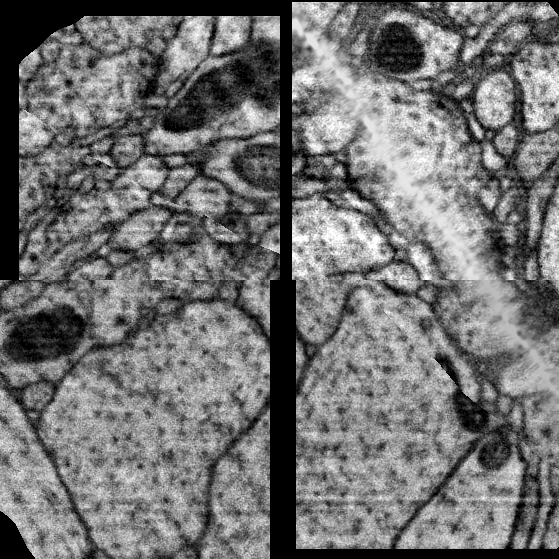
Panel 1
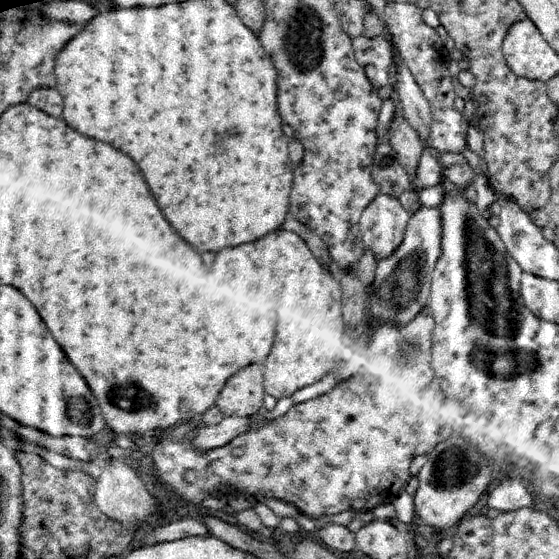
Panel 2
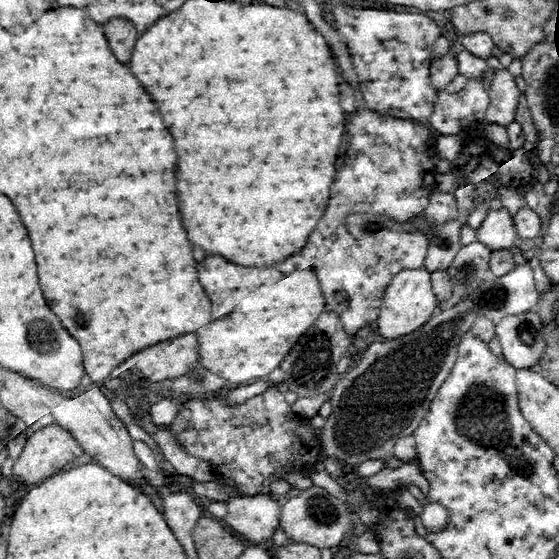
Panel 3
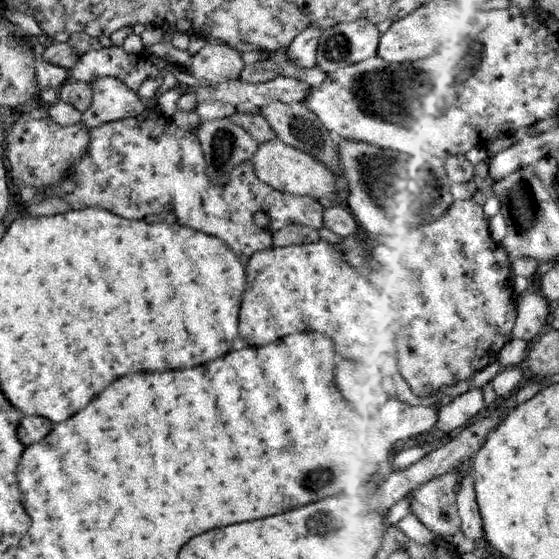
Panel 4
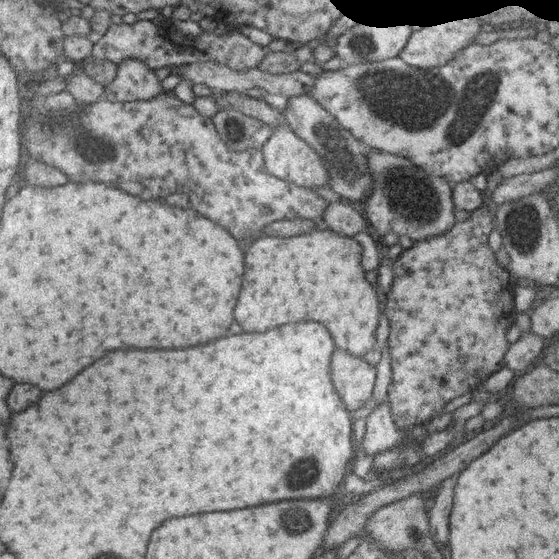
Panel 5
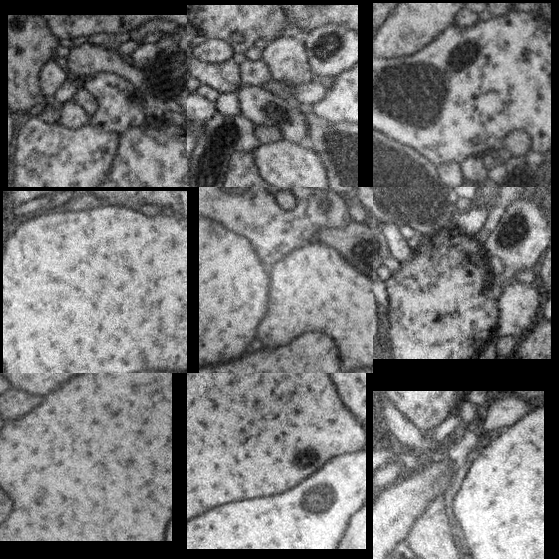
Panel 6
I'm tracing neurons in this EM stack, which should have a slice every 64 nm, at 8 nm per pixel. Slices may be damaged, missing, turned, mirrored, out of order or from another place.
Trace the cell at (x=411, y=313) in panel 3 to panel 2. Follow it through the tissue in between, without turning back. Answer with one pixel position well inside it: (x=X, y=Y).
(x=383, y=222)

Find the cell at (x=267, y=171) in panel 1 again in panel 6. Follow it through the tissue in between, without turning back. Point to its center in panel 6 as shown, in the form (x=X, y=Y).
(x=262, y=108)

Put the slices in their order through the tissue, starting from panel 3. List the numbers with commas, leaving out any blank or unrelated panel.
3, 6, 4, 5, 2, 1

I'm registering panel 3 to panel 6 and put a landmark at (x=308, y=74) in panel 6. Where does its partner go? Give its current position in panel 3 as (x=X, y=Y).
(x=502, y=313)

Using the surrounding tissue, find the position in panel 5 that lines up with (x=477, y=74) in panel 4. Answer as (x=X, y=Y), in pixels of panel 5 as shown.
(x=495, y=102)

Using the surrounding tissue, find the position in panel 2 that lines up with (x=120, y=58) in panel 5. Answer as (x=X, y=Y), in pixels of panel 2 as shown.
(x=392, y=31)

